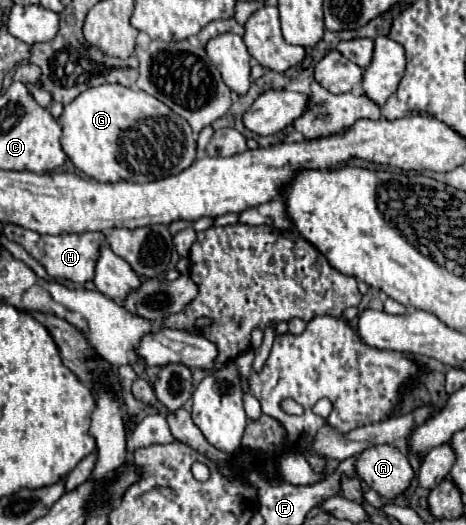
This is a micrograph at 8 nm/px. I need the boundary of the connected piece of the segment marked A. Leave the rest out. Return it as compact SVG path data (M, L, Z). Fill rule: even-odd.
M372 445L356 455L356 473L378 495L394 499L410 485L414 471L394 445Z

